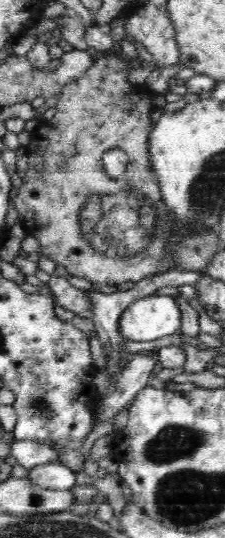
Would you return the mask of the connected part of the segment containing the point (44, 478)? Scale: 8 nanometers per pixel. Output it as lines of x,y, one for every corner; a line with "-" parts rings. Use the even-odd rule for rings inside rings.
59,462
40,464
28,469
28,480
41,488
69,491
76,482
77,473

